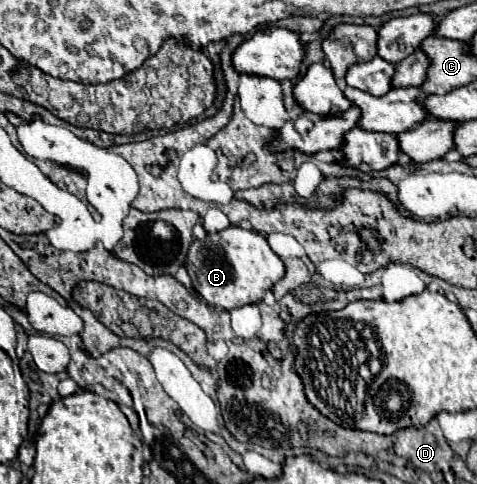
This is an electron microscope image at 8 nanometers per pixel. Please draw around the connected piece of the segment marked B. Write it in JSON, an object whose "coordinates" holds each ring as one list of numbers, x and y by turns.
{"coordinates":[[231,225,219,233,207,235,205,241,193,241,187,253,187,263,195,275,195,291,205,303,219,309,235,309,249,303,259,303,283,275,285,265,275,255,263,235,239,225]]}

